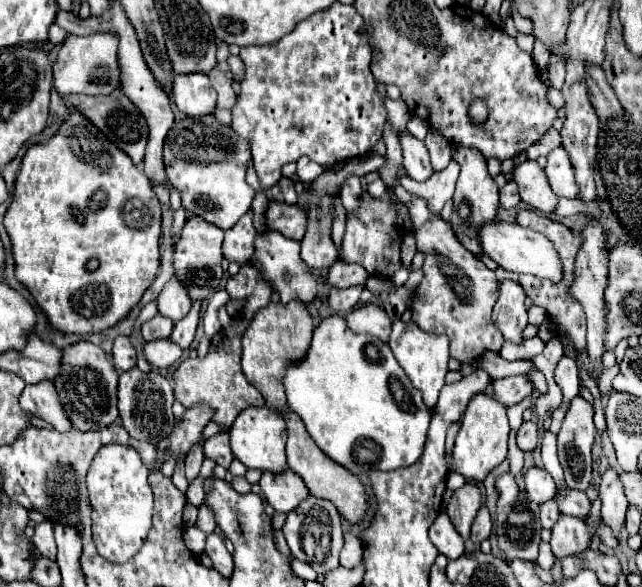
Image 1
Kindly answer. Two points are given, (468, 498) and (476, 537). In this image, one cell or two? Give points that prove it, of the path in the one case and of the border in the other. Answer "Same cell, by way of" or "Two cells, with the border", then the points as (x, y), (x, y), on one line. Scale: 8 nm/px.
Two cells, with the border (470, 539), (471, 525), (481, 505)

